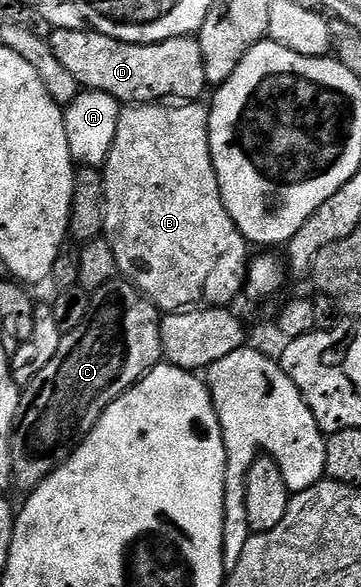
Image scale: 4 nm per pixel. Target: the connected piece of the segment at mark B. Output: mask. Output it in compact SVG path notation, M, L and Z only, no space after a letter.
M156 103L154 105L133 105L124 108L119 115L117 135L113 139L113 147L107 156L107 164L102 166L103 186L105 187L105 223L103 231L105 239L113 247L113 255L117 255L119 273L135 285L160 311L182 311L192 307L227 307L238 293L242 294L247 280L249 264L249 243L241 235L241 231L233 223L225 203L221 199L221 191L217 183L217 175L211 158L209 143L208 106L203 103Z

